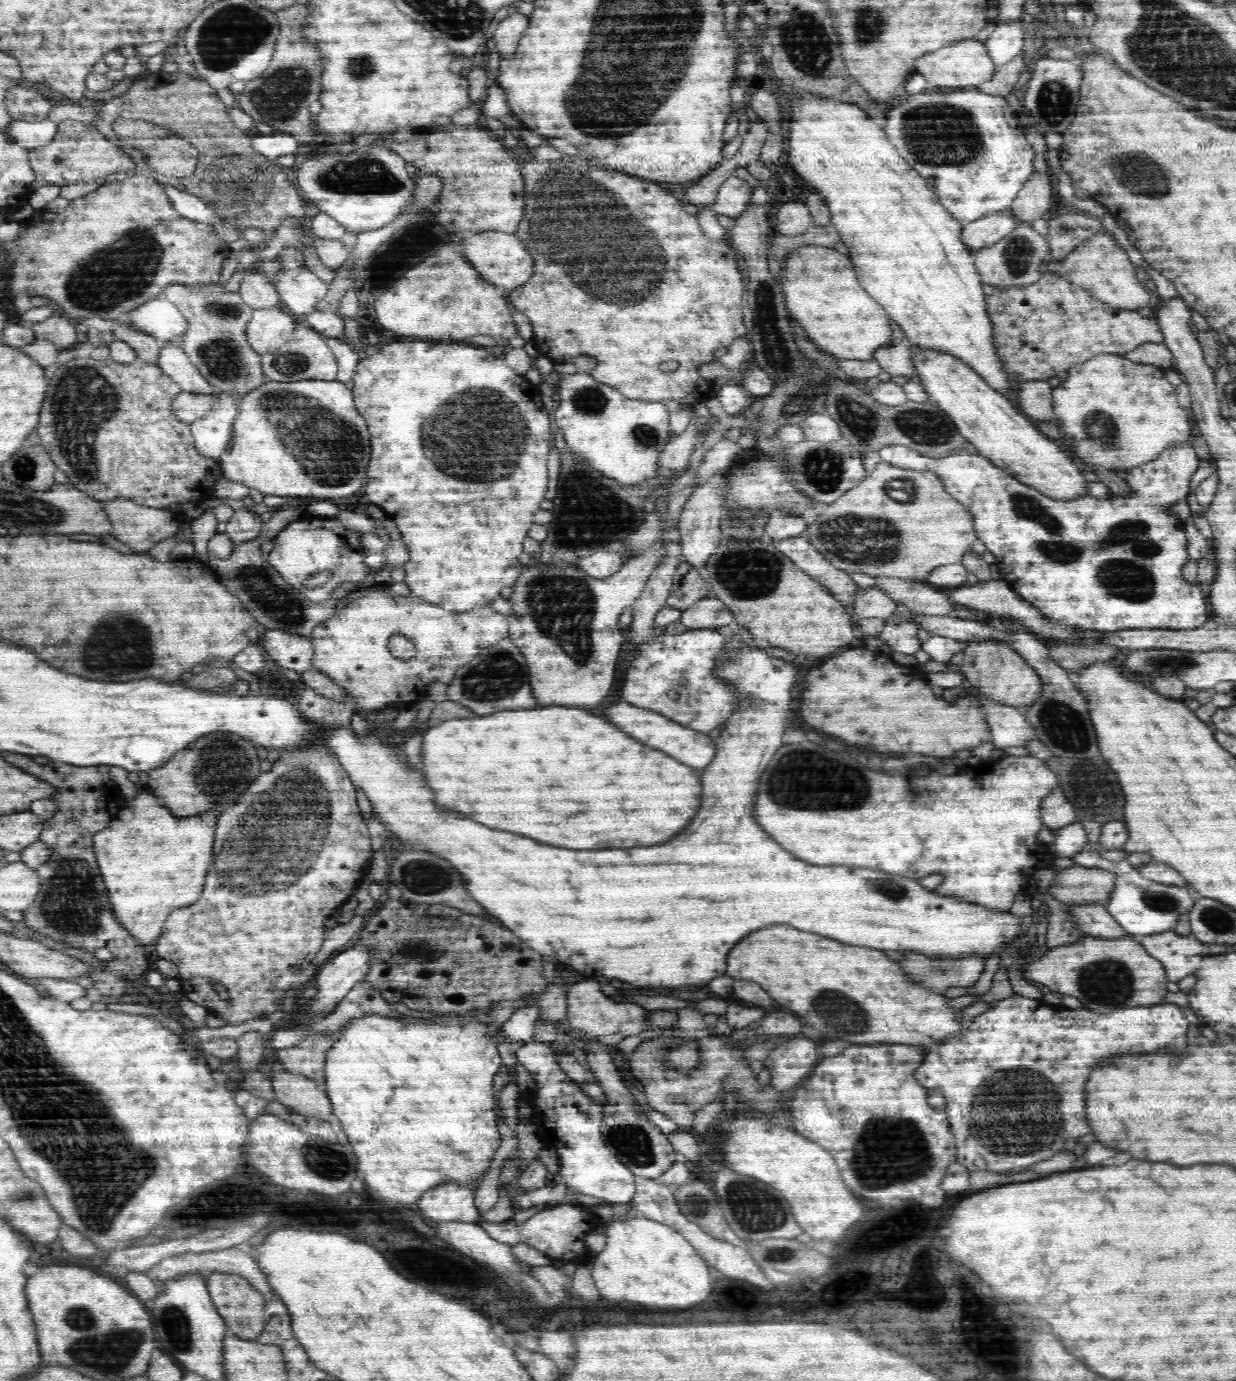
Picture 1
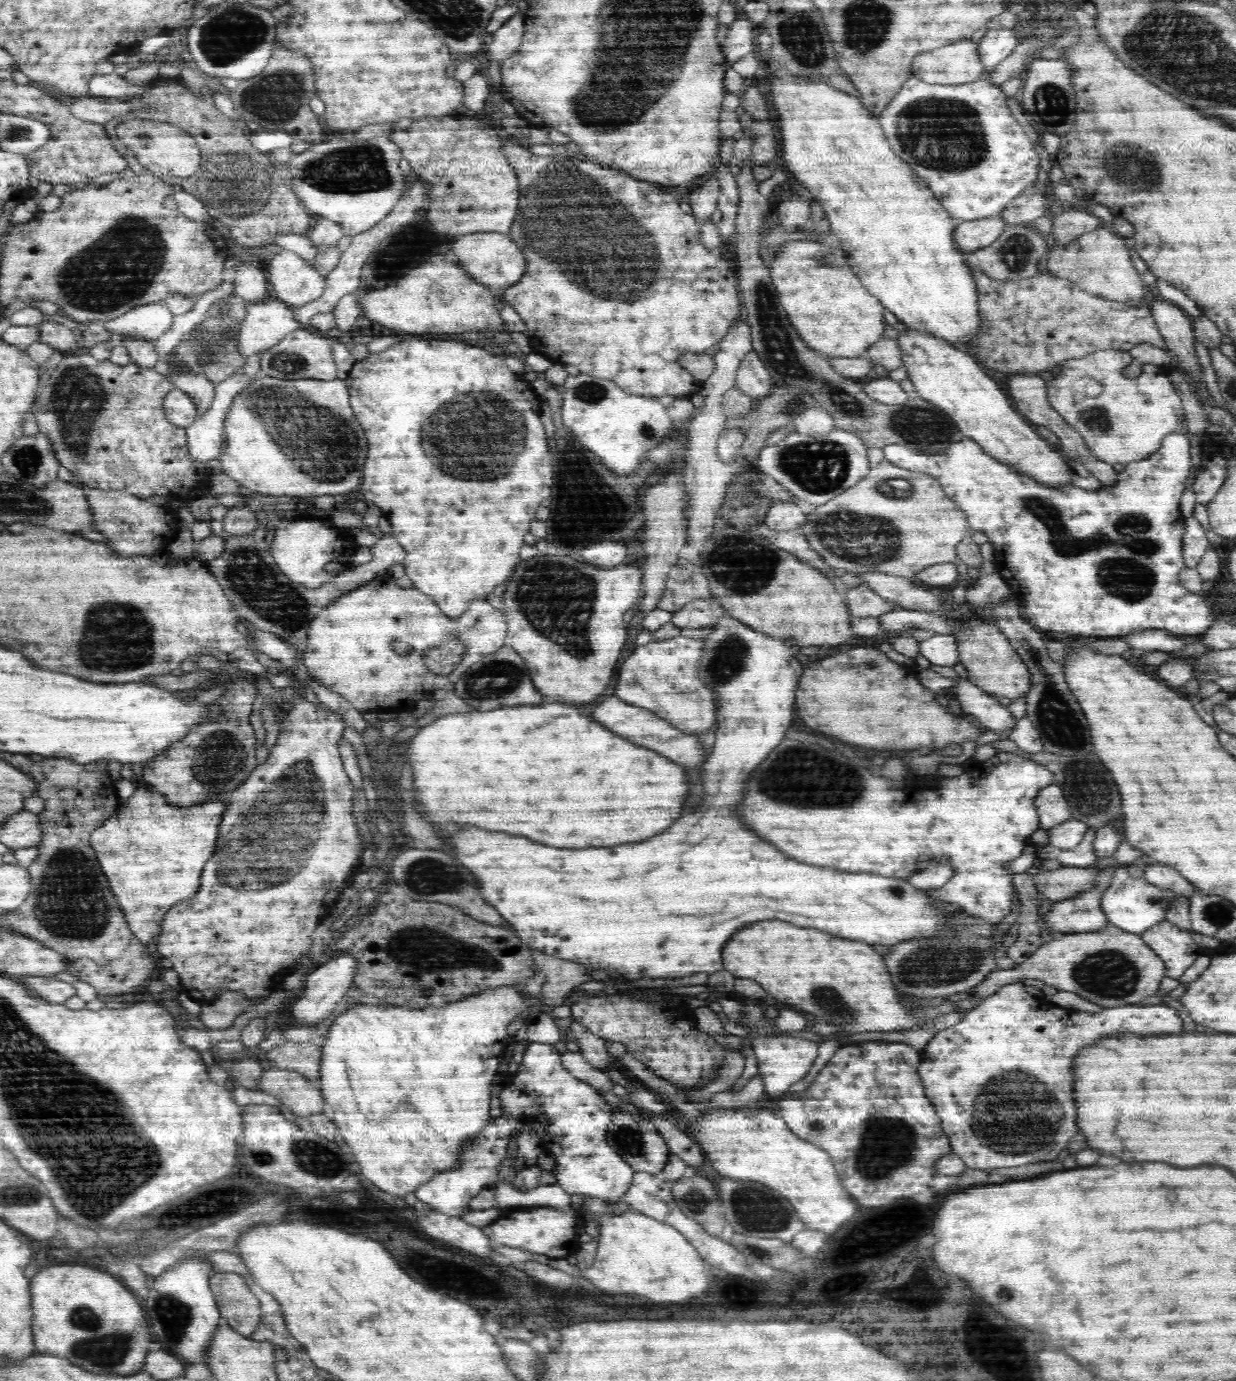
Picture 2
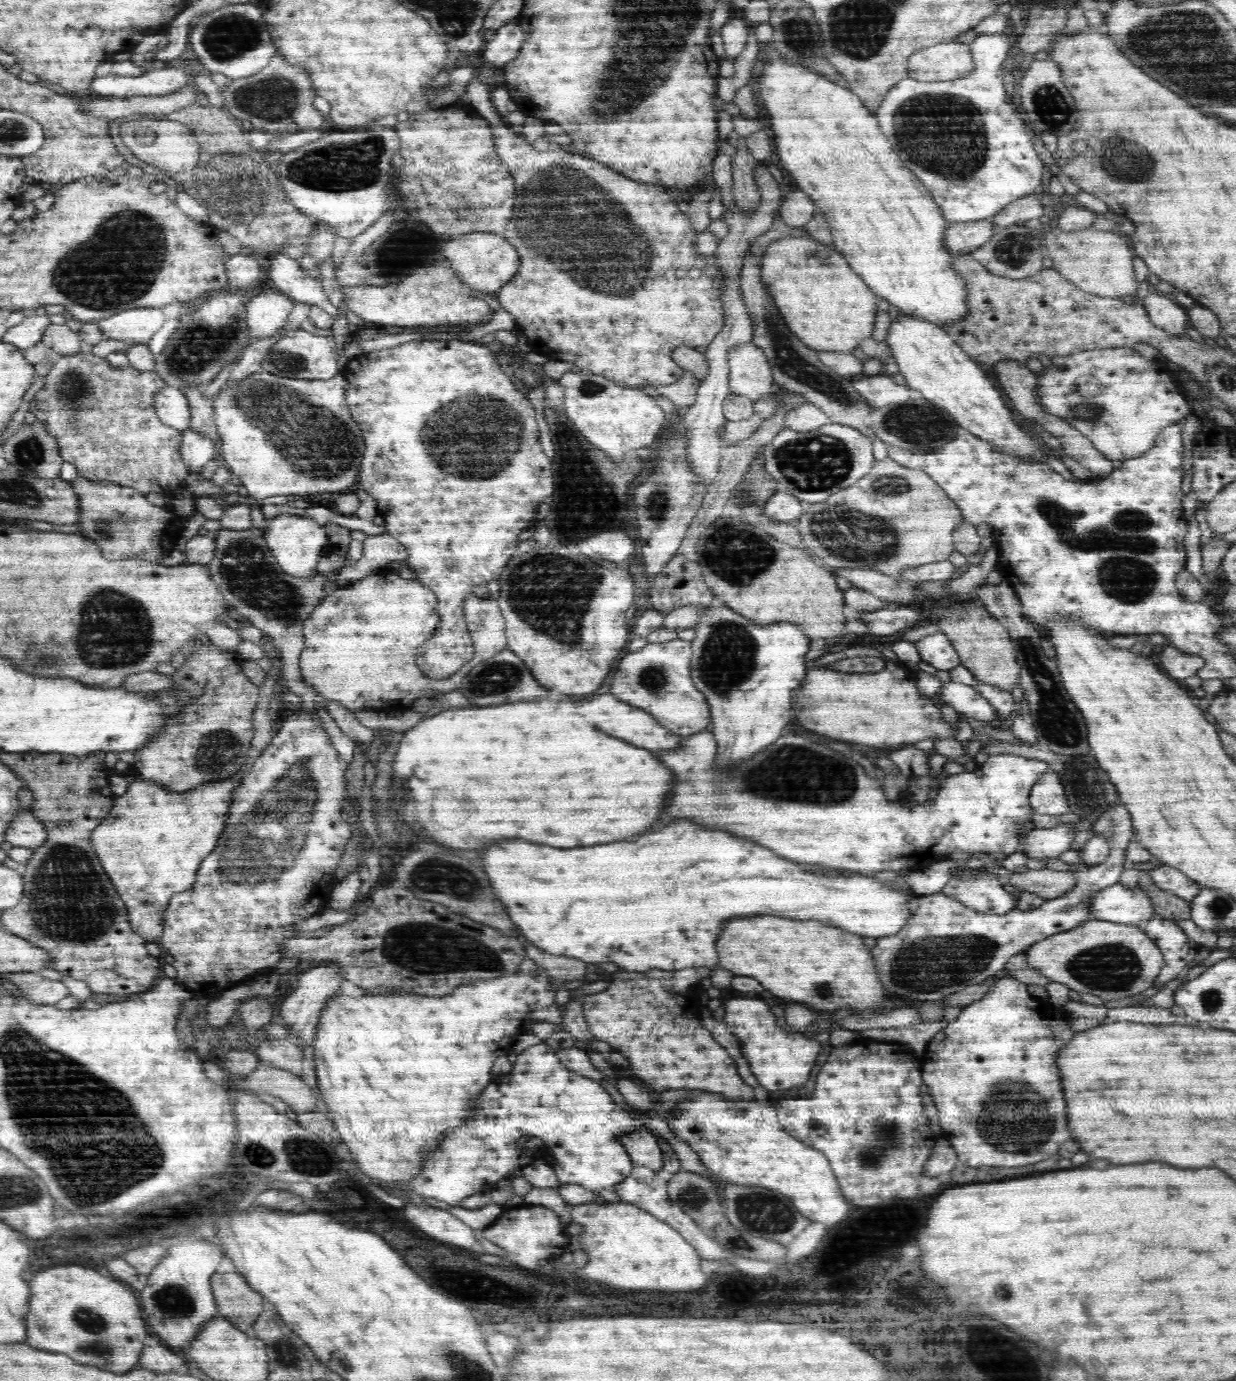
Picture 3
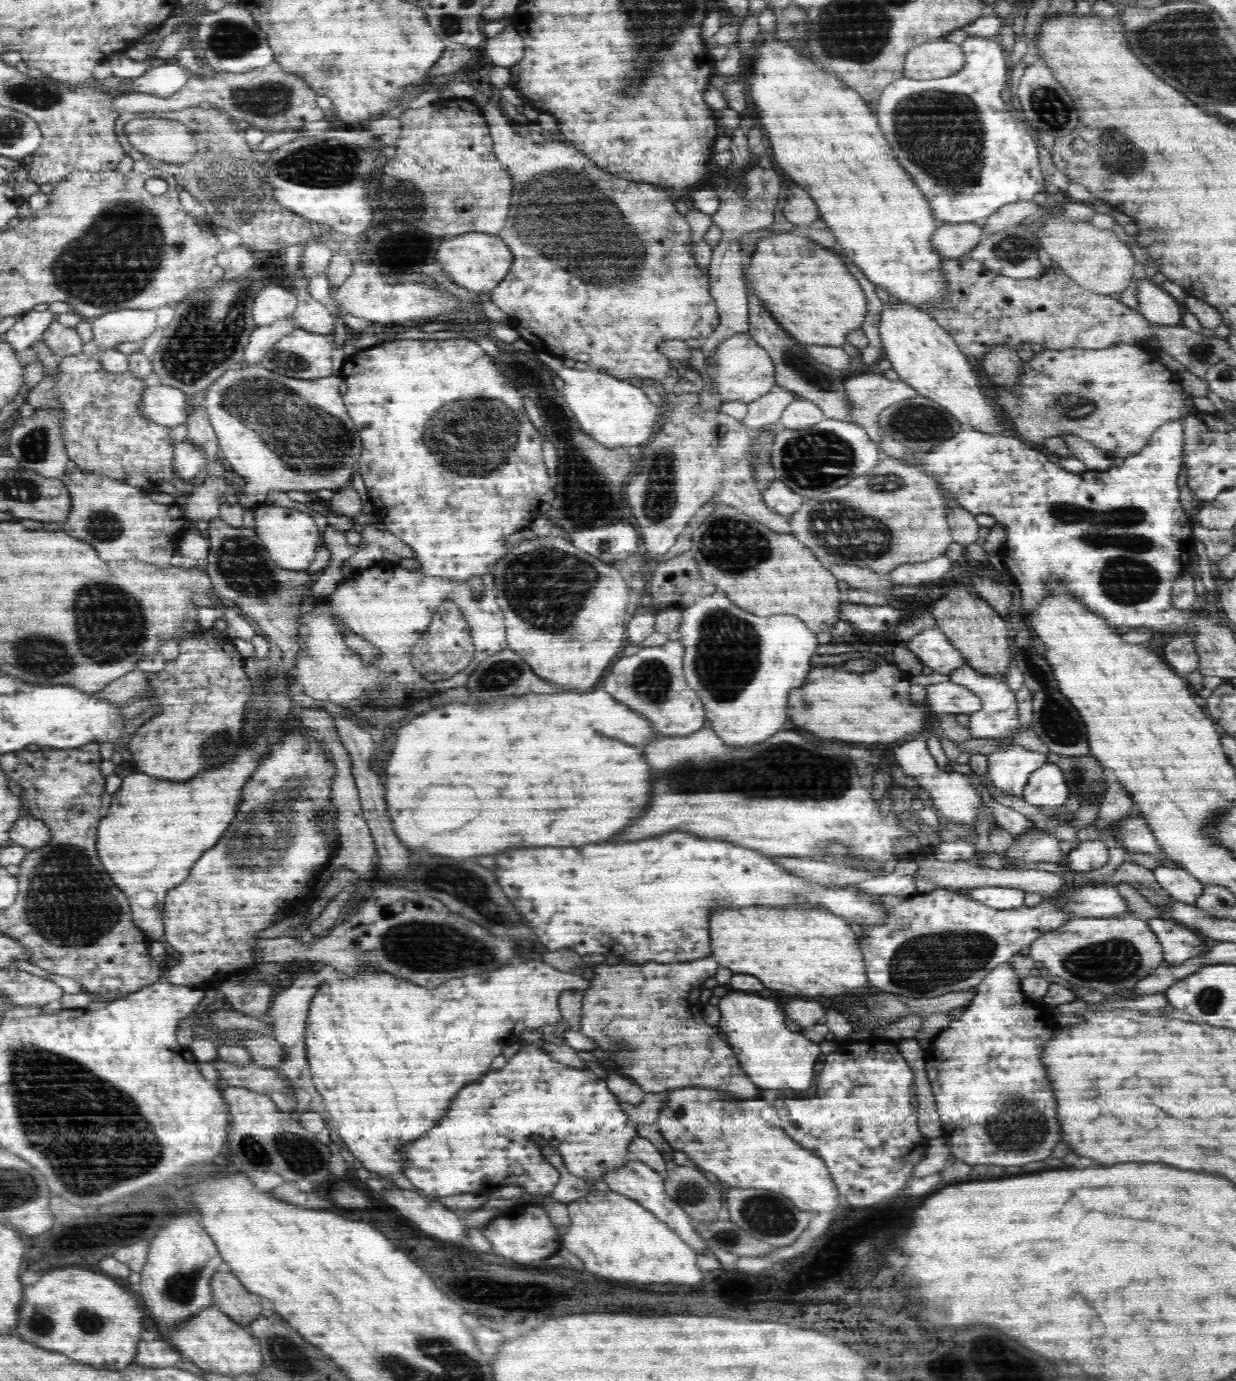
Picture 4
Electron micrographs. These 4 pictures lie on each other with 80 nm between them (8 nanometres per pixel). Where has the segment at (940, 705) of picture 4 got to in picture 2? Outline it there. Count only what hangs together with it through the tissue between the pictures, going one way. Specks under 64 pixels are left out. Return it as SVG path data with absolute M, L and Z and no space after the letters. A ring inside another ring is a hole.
M966 679L957 681L954 687L955 695L953 692L947 693L948 696L955 696L959 701L962 712L976 717L984 727L1000 734L1002 739L1008 739L1018 721L1012 716L1008 707L998 703L994 697Z

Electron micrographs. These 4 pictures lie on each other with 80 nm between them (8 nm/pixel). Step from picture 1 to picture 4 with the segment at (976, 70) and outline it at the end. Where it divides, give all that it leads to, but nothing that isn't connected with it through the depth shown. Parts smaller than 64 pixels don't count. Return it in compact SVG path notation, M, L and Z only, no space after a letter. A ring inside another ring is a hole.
M946 39L924 42L906 54L904 76L911 79L940 79L952 75L966 64L960 45Z

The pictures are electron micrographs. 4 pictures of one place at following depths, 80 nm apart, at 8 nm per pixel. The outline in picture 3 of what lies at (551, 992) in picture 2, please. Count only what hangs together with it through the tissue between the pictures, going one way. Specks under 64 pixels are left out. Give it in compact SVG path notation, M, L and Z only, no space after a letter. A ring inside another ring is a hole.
M526 943L526 956L537 963L538 966L544 966L548 971L550 979L554 981L554 987L561 988L561 984L568 979L590 977L586 970L586 963L569 956L558 956L542 952L535 946Z

